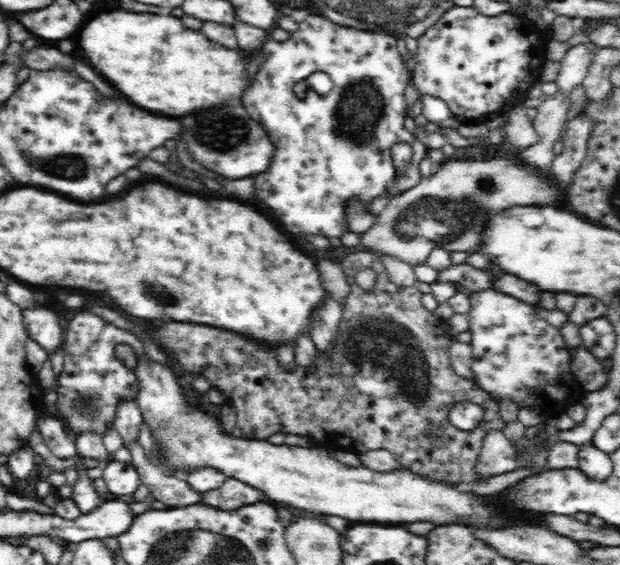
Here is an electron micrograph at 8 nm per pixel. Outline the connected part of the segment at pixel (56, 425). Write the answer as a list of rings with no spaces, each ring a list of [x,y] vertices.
[[[55,416],[41,417],[36,421],[35,429],[43,435],[43,441],[51,452],[59,458],[71,458],[78,454],[76,449],[76,434],[61,419]]]

